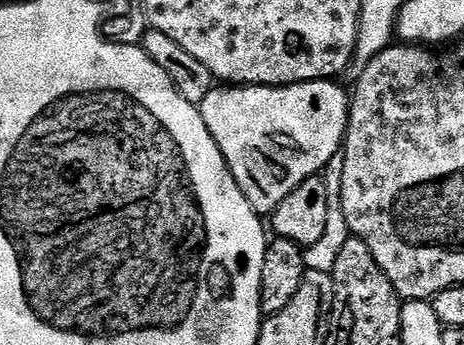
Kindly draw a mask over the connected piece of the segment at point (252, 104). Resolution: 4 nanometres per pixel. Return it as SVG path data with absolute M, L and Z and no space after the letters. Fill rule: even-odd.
M311 80L310 82L302 82L301 84L286 84L283 86L216 86L213 87L210 94L206 94L206 98L198 107L202 118L206 122L206 126L210 130L210 134L214 138L214 142L218 142L218 146L226 158L228 169L234 174L238 186L244 191L245 198L252 203L253 208L257 212L271 214L282 202L282 198L286 198L286 194L290 194L290 190L302 186L302 182L306 182L306 178L320 176L330 158L333 157L334 152L342 148L344 131L348 129L350 96L347 91L343 92L336 85L336 82L332 80Z

